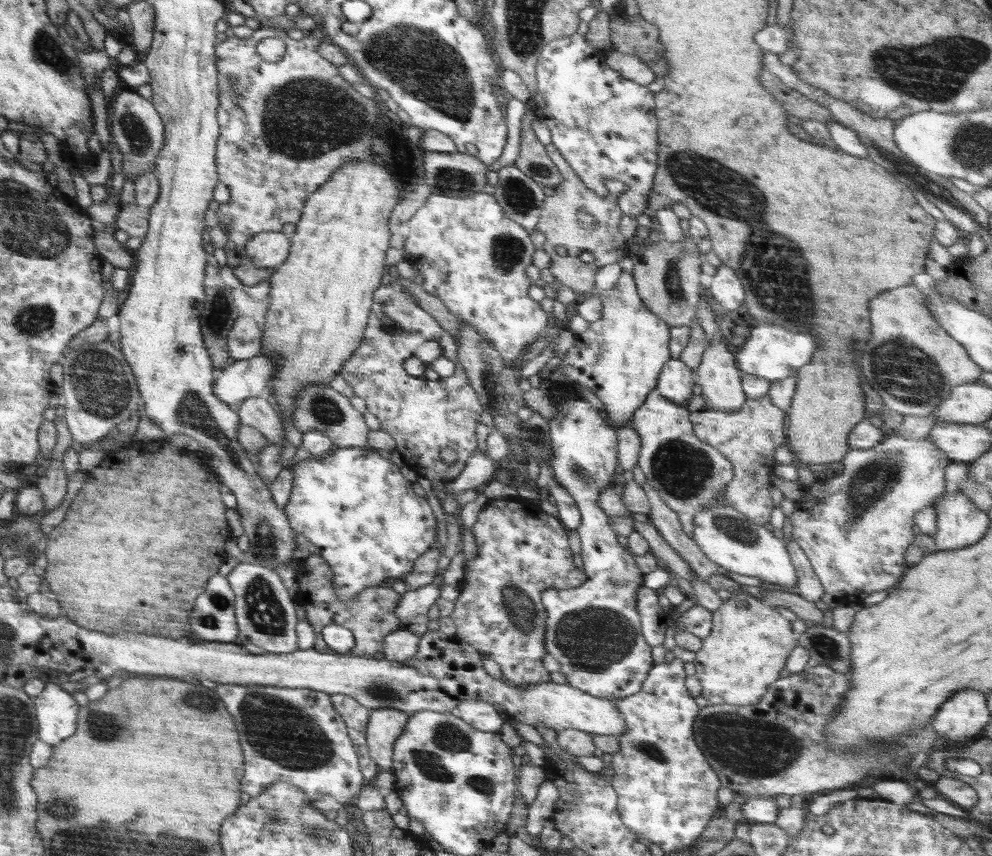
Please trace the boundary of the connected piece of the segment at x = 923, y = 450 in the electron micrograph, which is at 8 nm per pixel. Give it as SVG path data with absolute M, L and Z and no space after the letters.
M898 434L894 436L886 436L881 440L880 444L876 444L874 448L866 449L850 449L841 461L844 466L844 471L840 475L826 474L818 476L817 481L811 487L805 487L804 497L796 502L797 509L792 514L792 538L800 545L800 548L806 553L810 564L816 573L816 577L820 580L824 591L830 594L843 603L862 604L863 600L873 592L889 591L902 579L903 574L907 571L908 566L905 563L906 549L913 543L915 539L912 528L915 526L913 519L916 513L930 507L930 504L935 504L935 501L944 493L946 487L946 480L944 478L944 471L946 467L951 464L942 452L938 452L938 448L932 444L932 441L926 437L922 440L912 440L911 438L904 438Z

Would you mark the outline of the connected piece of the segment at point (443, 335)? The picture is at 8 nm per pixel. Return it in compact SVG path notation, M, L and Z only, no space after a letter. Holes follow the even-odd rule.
M396 283L382 285L374 291L373 311L370 312L369 326L363 335L355 354L341 371L344 380L353 388L355 395L366 402L367 411L380 420L381 429L395 440L395 450L400 453L404 465L412 468L419 477L430 482L441 481L447 484L455 479L468 464L472 454L476 452L476 426L482 414L482 404L477 397L477 391L470 384L465 368L458 363L457 343L450 334L442 328L442 324L417 303L417 300L406 297L406 291ZM427 340L435 340L443 348L446 356L455 362L455 373L446 378L430 381L425 376L414 377L404 369L404 360L413 356L414 350ZM451 448L458 455L454 464L441 461L440 450Z

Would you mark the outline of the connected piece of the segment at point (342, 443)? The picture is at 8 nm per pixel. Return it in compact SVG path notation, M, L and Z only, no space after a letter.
M311 384L305 390L301 390L301 394L295 400L291 421L302 434L317 430L328 435L328 438L332 439L334 449L366 446L368 426L364 424L362 412L354 410L348 402L348 398L340 392L332 390L328 384Z

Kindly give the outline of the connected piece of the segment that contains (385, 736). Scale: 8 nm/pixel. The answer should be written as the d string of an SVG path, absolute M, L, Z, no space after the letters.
M395 708L372 709L367 724L369 755L381 770L390 770L393 763L392 747L402 734L410 714Z

